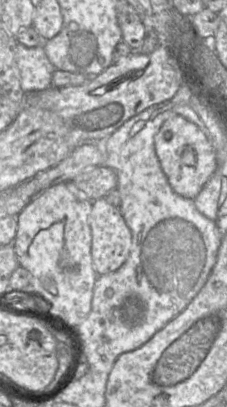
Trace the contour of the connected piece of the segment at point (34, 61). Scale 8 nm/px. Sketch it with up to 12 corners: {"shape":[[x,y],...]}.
{"shape":[[18,43],[16,63],[25,93],[50,88],[56,68],[43,44]]}

